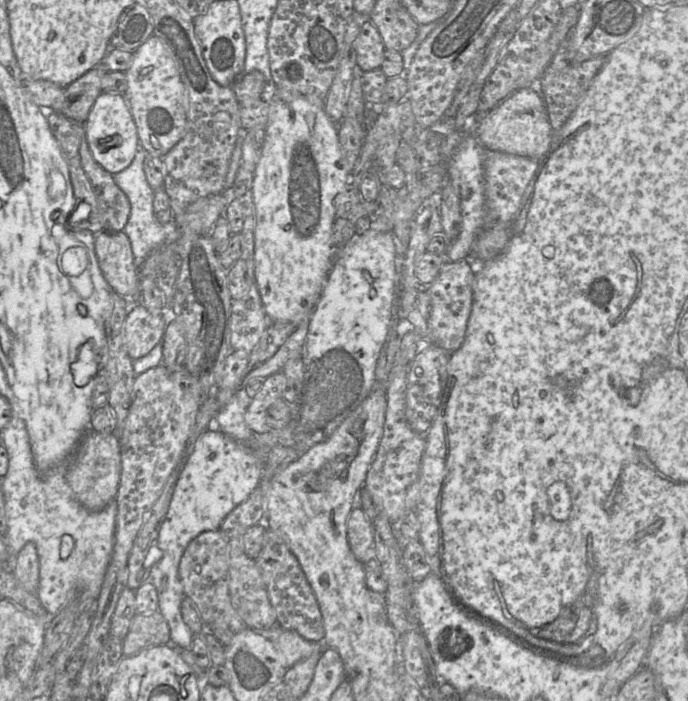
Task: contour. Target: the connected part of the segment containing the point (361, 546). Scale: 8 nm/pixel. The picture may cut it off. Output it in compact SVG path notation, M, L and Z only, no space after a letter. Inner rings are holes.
M360 506L352 508L347 519L347 538L355 558L364 563L375 557L372 522Z

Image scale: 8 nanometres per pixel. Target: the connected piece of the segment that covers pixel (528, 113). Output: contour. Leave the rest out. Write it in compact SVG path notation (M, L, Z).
M538 86L517 90L486 113L475 125L475 136L485 149L541 160L551 146L552 129Z

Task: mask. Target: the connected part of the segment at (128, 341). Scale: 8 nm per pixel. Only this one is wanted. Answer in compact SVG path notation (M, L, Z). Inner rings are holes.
M142 304L130 308L124 325L124 343L129 357L134 361L147 355L157 344L162 343L167 326L167 313L154 315Z

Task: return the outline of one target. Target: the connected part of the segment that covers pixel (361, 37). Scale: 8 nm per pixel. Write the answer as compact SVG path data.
M369 19L360 25L359 33L354 40L354 48L357 66L362 71L380 68L385 46L380 33Z

